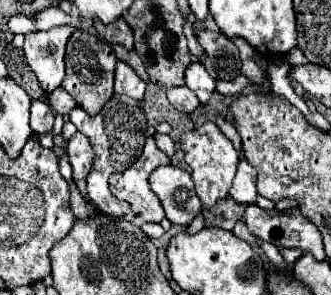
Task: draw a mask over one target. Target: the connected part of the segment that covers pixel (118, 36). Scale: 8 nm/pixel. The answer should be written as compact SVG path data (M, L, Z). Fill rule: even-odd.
M94 20L94 26L98 30L98 34L108 42L108 44L120 44L126 50L134 50L134 34L130 30L130 26L126 24L126 20L116 20L114 24L102 24L98 20Z

